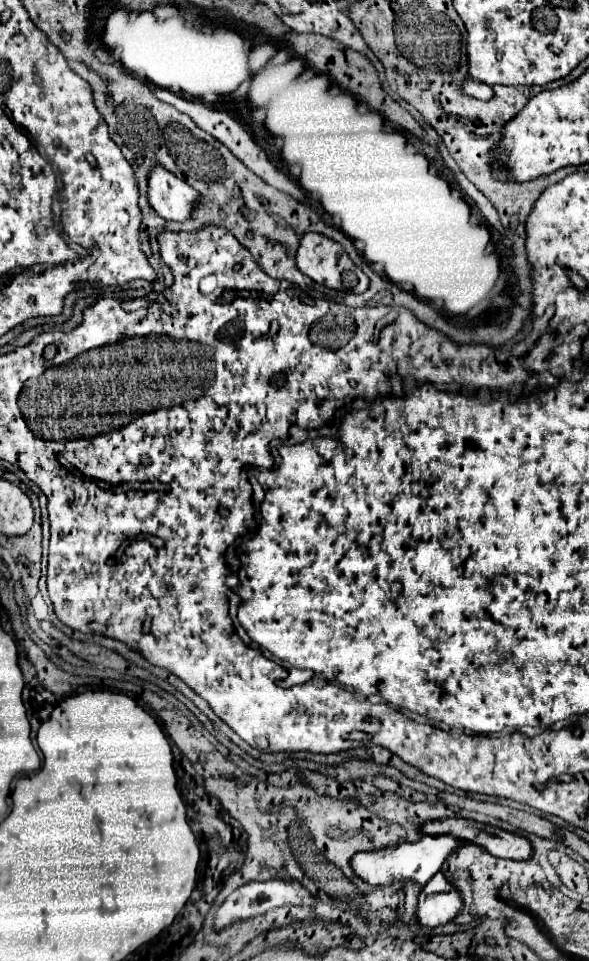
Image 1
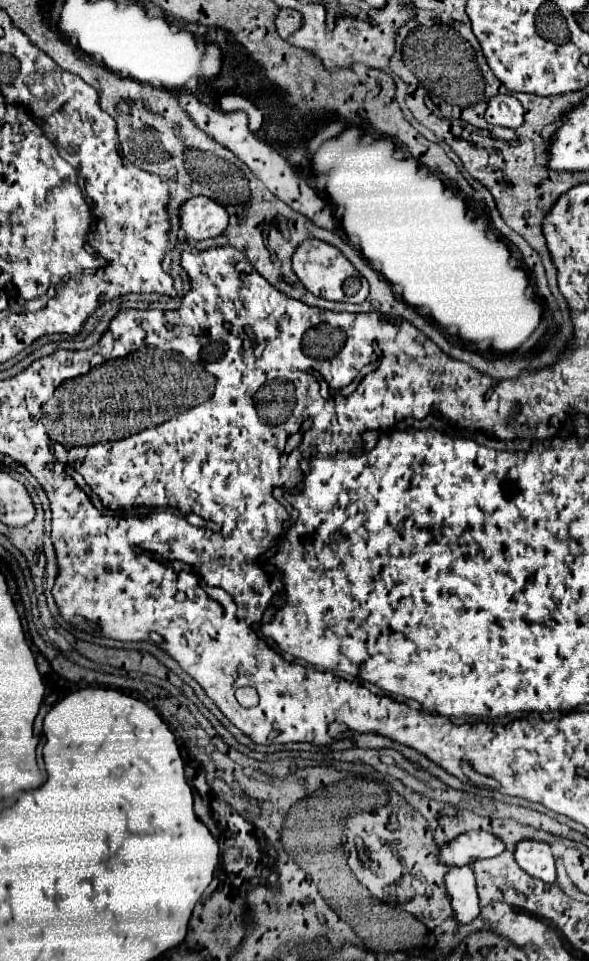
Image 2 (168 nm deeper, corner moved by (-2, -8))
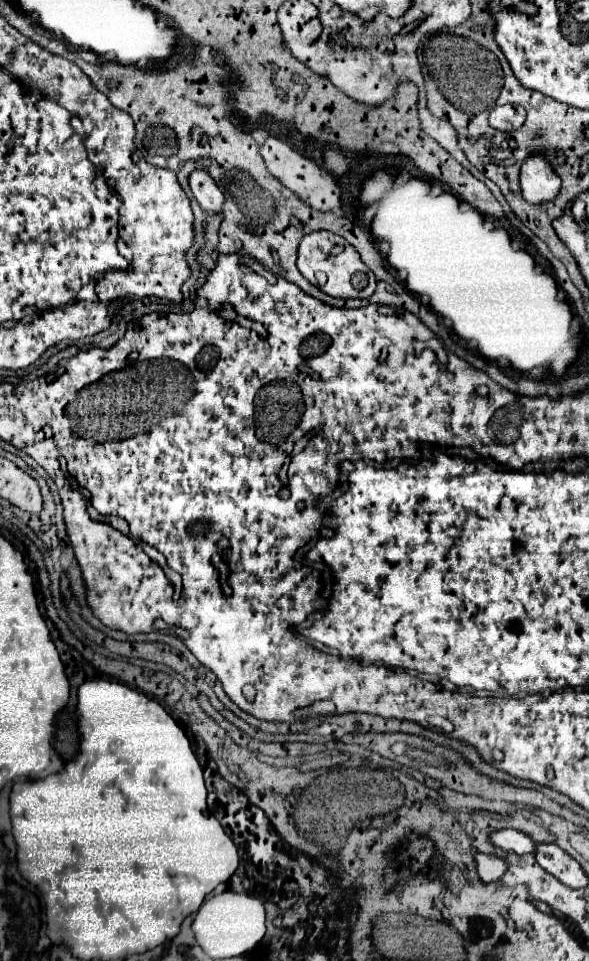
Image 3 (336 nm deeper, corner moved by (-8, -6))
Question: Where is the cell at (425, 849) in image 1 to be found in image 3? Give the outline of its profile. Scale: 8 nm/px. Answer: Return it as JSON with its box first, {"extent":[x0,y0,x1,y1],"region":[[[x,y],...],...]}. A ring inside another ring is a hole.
{"extent":[490,830,536,854],"region":[[[496,830],[490,834],[490,842],[496,850],[502,850],[506,854],[532,854],[536,844],[530,836],[518,832],[518,830]]]}

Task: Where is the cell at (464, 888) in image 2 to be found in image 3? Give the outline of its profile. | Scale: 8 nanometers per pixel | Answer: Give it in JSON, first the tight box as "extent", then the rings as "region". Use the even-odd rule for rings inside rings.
{"extent":[474,854,506,884],"region":[[[476,854],[474,856],[476,860],[476,870],[478,870],[478,876],[484,884],[492,884],[496,882],[504,870],[506,870],[506,862],[500,858],[500,856],[488,856],[488,854]]]}

